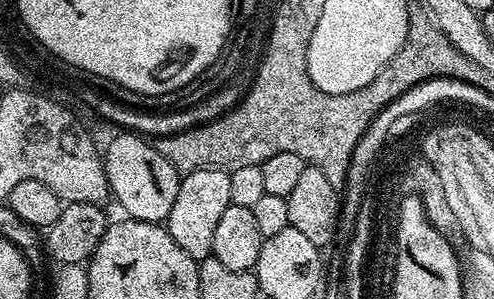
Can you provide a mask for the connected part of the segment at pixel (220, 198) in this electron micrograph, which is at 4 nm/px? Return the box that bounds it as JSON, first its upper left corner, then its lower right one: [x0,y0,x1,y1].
[167,168,231,262]

